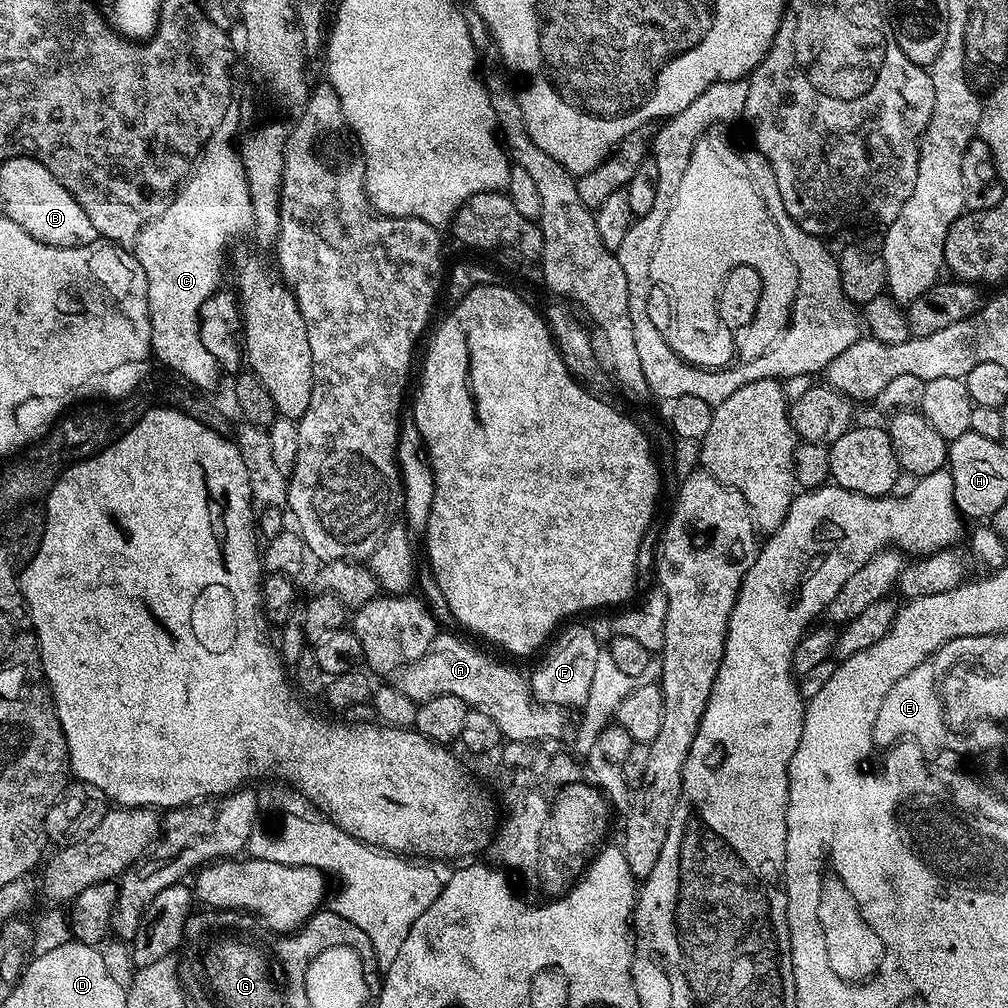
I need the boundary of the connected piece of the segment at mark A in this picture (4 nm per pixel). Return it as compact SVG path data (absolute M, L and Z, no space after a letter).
M444 630L432 640L427 653L418 658L413 664L406 664L403 668L396 669L394 673L394 686L406 694L406 698L415 700L429 700L438 694L454 694L454 698L462 698L472 708L481 708L494 722L498 722L498 730L505 741L523 740L527 742L539 742L543 736L560 736L564 732L565 709L553 704L540 704L532 696L532 685L529 677L524 676L516 668L511 668L508 664L503 664L500 660L495 660L492 656L487 656L484 652L479 652L472 644L467 644L464 640L459 640L454 633Z

